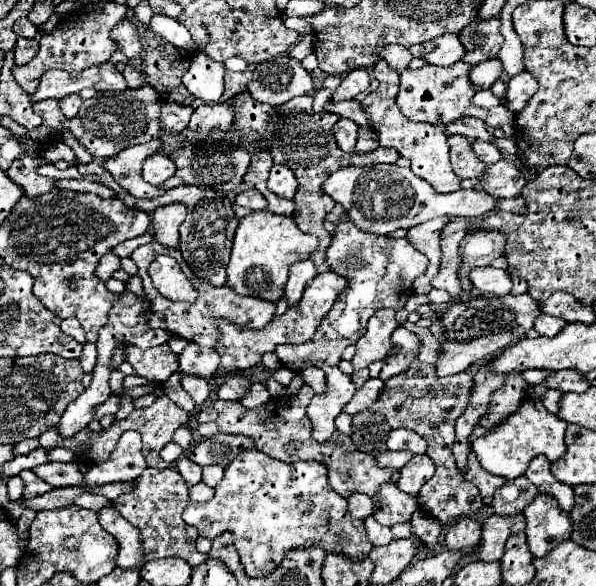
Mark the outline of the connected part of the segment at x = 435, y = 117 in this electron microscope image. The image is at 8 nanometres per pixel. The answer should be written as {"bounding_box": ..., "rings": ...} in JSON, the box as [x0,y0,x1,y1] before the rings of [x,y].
{"bounding_box":[396,61,514,127],"rings":[[[458,61],[450,67],[436,67],[436,65],[424,65],[422,69],[410,71],[406,69],[400,75],[400,89],[396,97],[396,105],[408,117],[410,121],[426,121],[434,125],[448,125],[464,115],[472,115],[482,119],[488,127],[502,127],[502,125],[514,125],[514,113],[510,113],[504,105],[482,109],[472,103],[472,97],[478,89],[470,85],[470,69],[472,65],[466,65],[464,61]]]}

